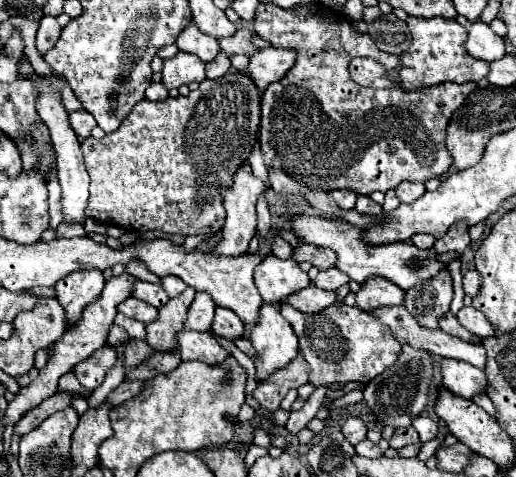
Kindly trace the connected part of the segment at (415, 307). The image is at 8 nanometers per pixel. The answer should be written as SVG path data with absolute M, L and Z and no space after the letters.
M444 271L428 281L422 281L414 289L408 289L404 307L420 325L428 329L440 329L438 321L440 317L444 317L444 313L448 313L450 301L452 301L452 279Z

